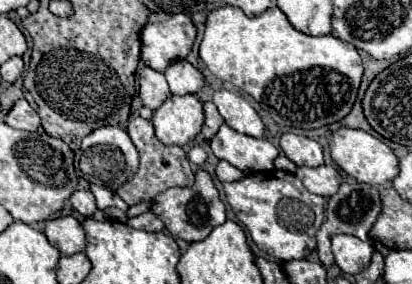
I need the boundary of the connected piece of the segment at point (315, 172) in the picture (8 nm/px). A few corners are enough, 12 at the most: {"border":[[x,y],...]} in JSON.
{"border":[[299,167],[303,185],[331,197],[341,183],[335,167]]}

